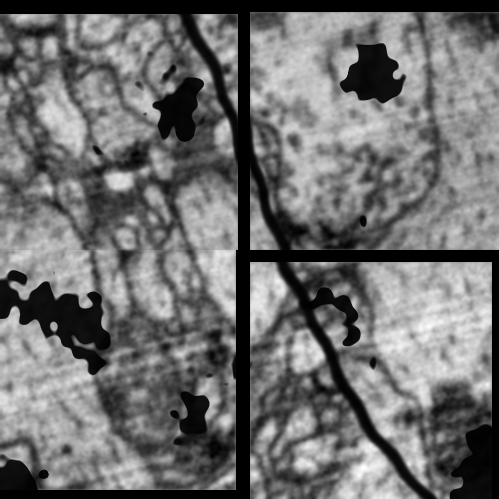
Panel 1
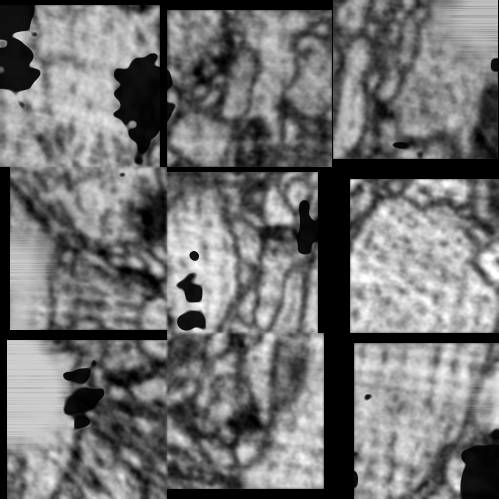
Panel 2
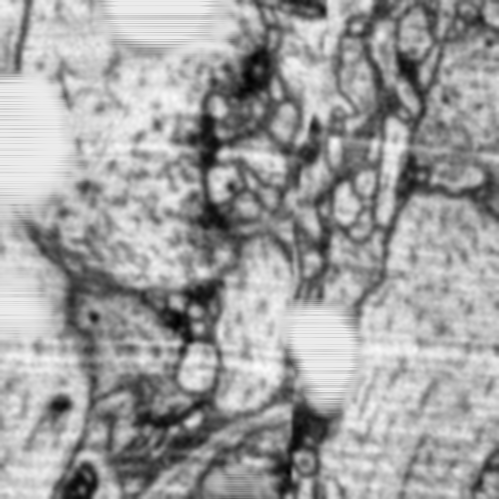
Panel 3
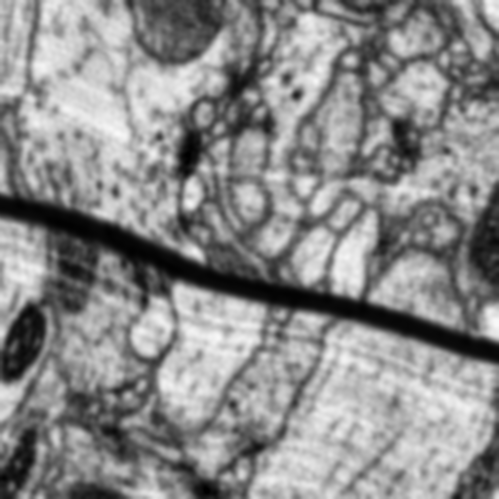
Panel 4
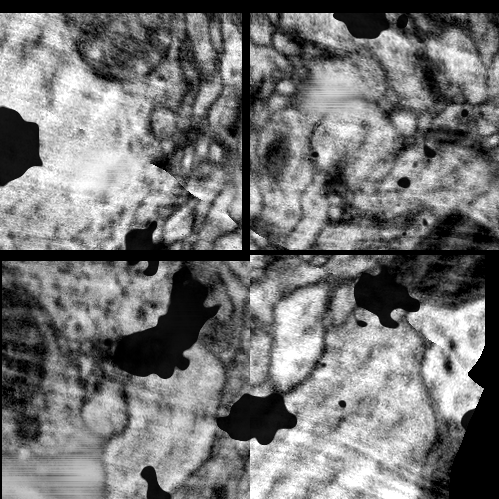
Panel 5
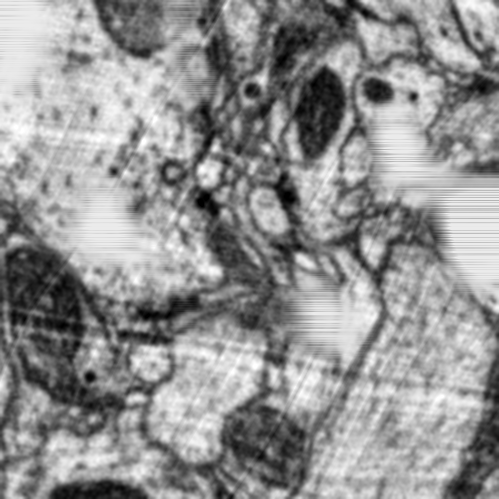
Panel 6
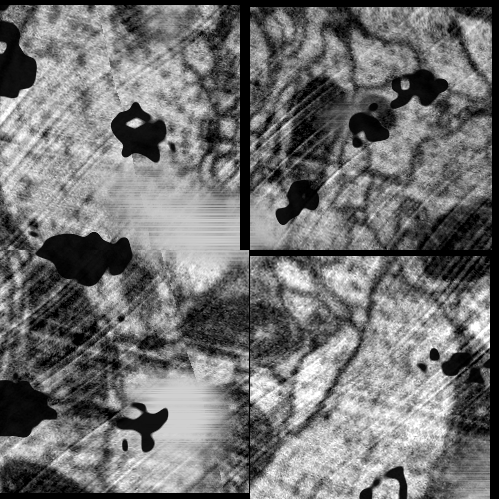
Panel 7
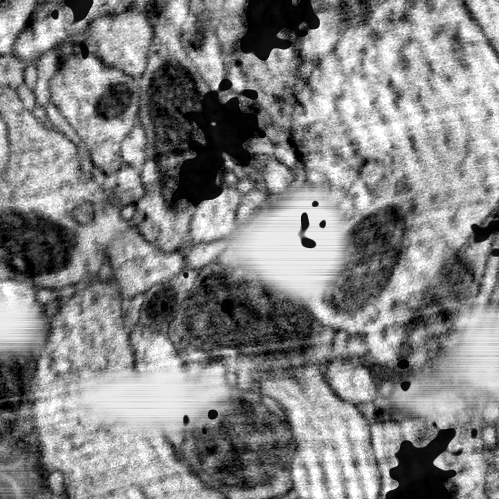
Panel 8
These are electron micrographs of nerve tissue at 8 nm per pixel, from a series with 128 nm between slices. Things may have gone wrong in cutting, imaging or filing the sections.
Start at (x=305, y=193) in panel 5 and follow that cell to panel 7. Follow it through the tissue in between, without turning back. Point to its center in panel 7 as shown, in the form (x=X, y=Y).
(x=355, y=156)

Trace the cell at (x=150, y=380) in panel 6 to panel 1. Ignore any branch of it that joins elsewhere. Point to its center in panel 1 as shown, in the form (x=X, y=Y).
(x=307, y=350)

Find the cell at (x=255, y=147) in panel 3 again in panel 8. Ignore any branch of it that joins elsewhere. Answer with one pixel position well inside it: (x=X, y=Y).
(x=214, y=219)

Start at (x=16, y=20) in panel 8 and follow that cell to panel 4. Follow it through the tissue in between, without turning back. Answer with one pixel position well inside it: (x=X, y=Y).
(x=498, y=9)

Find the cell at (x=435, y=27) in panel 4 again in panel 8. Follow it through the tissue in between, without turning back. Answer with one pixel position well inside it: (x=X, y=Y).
(x=120, y=40)

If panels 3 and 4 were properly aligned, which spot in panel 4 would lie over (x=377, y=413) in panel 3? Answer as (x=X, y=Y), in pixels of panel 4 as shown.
(x=337, y=419)

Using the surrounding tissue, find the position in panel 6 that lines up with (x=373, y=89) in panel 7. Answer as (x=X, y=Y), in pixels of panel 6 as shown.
(x=375, y=72)

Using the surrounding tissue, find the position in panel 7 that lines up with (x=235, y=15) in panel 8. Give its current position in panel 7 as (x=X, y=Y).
(x=271, y=26)

